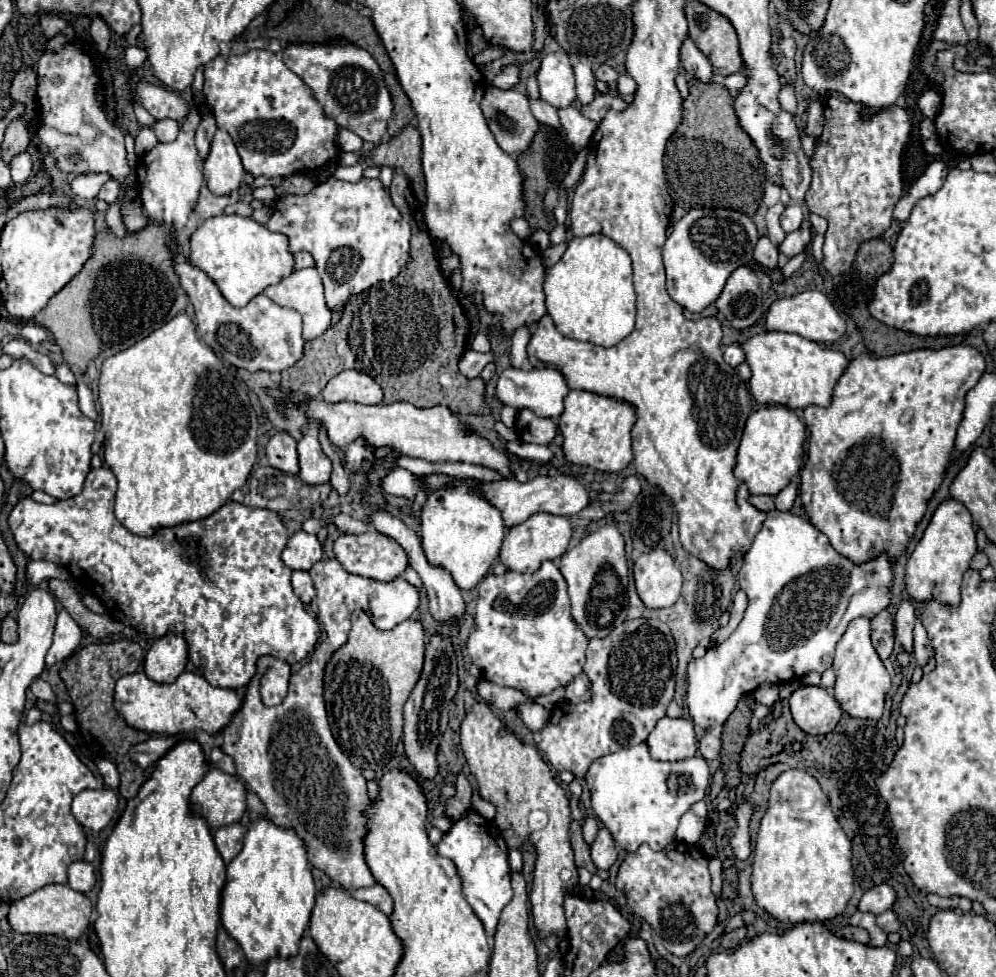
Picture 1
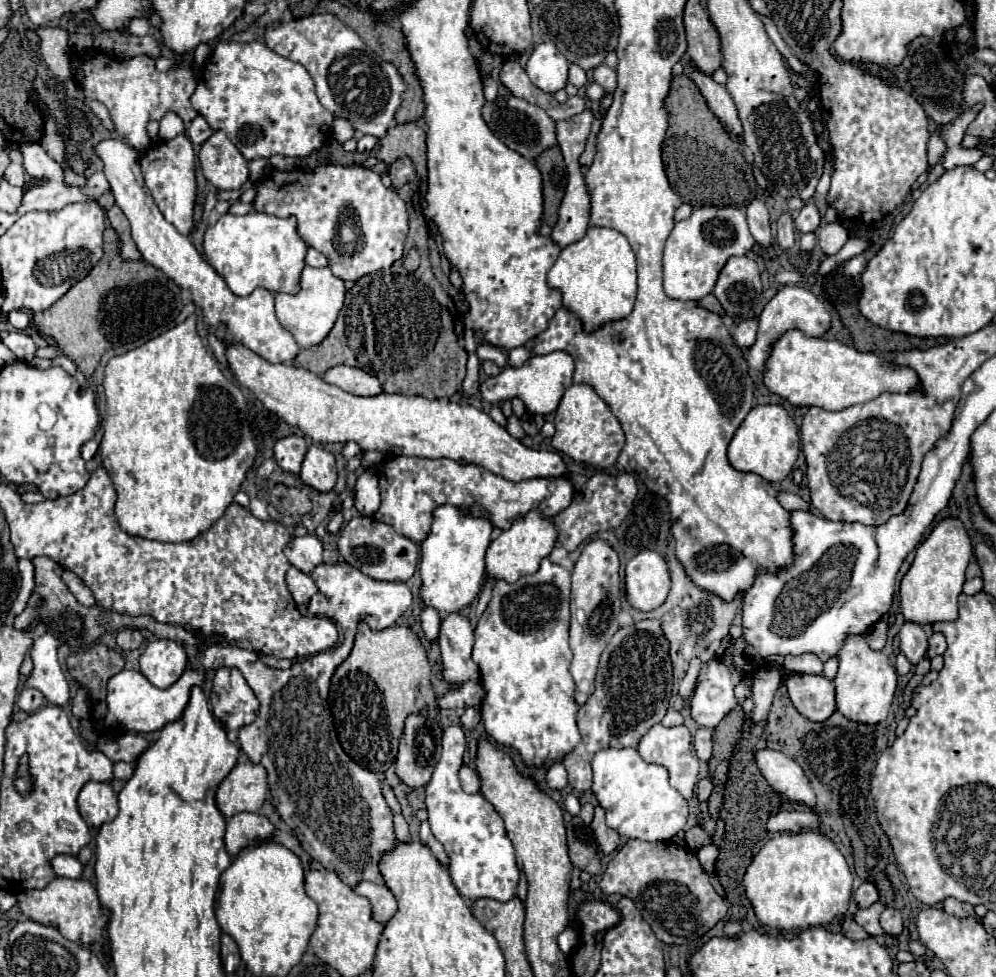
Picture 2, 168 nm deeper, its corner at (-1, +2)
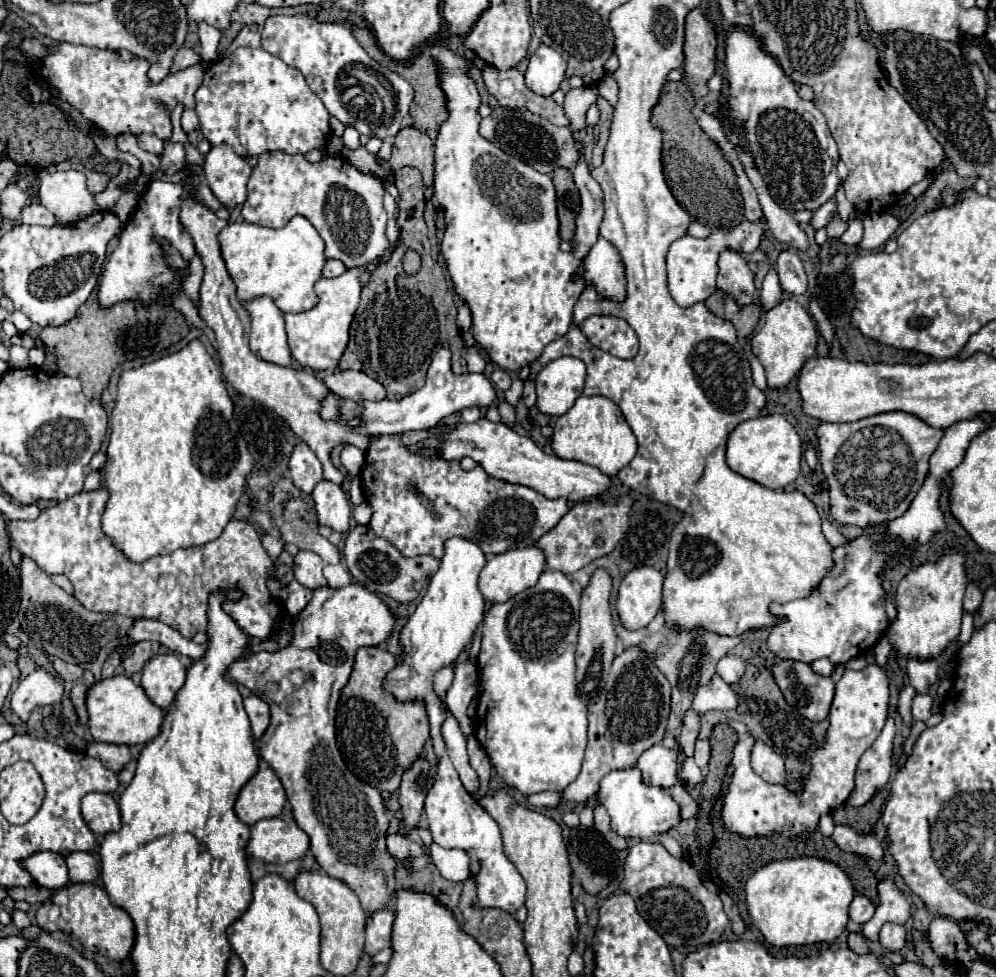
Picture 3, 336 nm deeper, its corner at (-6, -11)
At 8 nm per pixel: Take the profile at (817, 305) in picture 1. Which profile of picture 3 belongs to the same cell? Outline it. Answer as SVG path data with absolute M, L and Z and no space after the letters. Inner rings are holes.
M791 299L781 301L777 307L765 313L765 325L751 337L751 345L753 345L753 355L765 367L767 385L771 389L787 387L797 377L799 367L803 367L803 363L815 355L817 337L819 337L817 325L809 315L809 311L805 311L799 303Z

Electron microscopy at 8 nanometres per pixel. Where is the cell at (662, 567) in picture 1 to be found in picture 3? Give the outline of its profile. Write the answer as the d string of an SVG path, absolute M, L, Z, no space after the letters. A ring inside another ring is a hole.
M639 567L625 575L619 585L615 609L623 627L643 629L661 609L663 575L653 567Z

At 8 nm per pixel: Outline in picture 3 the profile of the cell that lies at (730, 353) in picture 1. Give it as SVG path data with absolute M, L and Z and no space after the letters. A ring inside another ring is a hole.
M771 269L765 279L763 279L763 287L761 287L761 293L759 293L759 301L763 305L763 309L771 309L779 303L779 297L781 297L781 285L779 285L779 277L777 277L777 271Z

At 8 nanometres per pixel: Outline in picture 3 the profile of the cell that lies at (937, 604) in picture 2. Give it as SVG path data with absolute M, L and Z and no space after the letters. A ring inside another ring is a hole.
M955 551L945 553L937 563L923 563L901 579L895 593L897 617L887 629L887 639L899 657L919 655L919 659L935 659L959 637L965 585L963 555Z

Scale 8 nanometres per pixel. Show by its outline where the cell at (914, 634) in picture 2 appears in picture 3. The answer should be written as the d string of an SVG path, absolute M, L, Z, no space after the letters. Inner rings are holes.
M909 659L907 661L909 683L915 687L917 693L929 693L931 685L937 683L937 669L939 665L935 659L927 659L927 661Z

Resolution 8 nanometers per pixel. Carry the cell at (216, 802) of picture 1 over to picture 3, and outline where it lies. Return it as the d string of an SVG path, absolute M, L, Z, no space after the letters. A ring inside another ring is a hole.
M271 767L259 769L255 777L241 789L239 799L235 803L235 811L239 819L247 825L255 825L261 819L277 817L283 811L287 801L285 789Z

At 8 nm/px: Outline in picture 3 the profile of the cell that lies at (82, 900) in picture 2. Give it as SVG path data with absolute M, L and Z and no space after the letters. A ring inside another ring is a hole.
M79 883L69 885L63 889L57 889L57 893L45 901L37 911L37 925L45 931L69 931L73 933L87 951L101 953L113 961L125 961L131 955L133 943L135 943L135 925L129 913L117 905L113 905L105 893L105 889L93 885L93 883ZM51 907L59 907L59 921L49 923L47 913Z

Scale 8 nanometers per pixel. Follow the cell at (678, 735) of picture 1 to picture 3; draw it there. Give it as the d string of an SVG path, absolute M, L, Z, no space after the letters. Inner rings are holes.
M661 743L647 749L639 761L637 767L641 769L643 781L647 785L655 787L673 787L679 783L679 757L675 749L667 749Z

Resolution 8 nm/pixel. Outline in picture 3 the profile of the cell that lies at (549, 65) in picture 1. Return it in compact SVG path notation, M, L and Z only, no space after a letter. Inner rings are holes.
M539 45L535 53L529 57L529 65L525 71L525 85L537 93L549 97L559 89L559 83L565 77L565 59L551 47Z

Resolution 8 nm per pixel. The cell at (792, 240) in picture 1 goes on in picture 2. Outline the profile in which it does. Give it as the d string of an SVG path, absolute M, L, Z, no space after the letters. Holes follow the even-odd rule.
M806 204L806 206L798 212L798 216L794 218L794 226L798 228L800 234L816 232L818 226L820 226L820 220L822 220L822 218L820 218L818 208L816 208L814 204Z

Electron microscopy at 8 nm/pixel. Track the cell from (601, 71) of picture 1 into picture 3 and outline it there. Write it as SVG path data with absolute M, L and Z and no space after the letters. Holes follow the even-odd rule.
M605 75L605 77L599 81L597 89L599 89L599 95L605 97L611 105L617 103L617 91L619 91L619 85L615 83L615 79L613 79L611 75Z

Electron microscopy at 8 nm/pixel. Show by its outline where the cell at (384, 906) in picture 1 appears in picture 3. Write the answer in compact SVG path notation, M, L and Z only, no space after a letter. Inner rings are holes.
M381 909L373 915L371 925L367 927L367 939L365 939L365 951L369 955L375 955L381 949L391 945L393 921L395 921L395 915L389 909Z

